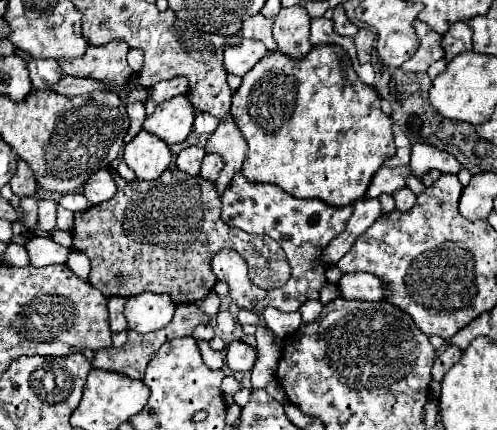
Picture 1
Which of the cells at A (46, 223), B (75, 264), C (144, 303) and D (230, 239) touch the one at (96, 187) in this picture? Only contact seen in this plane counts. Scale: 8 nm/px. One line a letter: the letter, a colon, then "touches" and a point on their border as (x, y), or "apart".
A: apart
B: apart
C: apart
D: touches (115, 188)

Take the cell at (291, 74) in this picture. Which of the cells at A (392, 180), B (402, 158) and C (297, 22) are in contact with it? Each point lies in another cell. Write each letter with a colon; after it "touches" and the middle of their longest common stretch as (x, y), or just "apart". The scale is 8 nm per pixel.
A: touches (370, 180)
B: touches (390, 156)
C: touches (295, 58)

